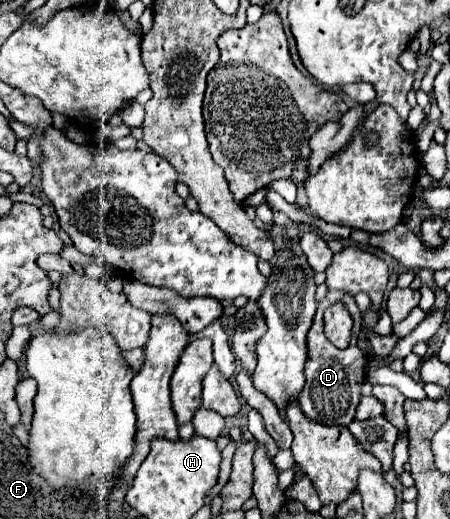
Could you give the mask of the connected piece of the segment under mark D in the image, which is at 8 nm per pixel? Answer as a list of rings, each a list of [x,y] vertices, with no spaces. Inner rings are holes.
[[[327,290],[325,298],[317,306],[317,314],[313,318],[311,332],[307,332],[309,360],[307,360],[307,368],[305,368],[305,386],[303,386],[303,392],[299,394],[299,404],[301,404],[303,414],[309,420],[321,422],[327,426],[349,426],[353,422],[355,408],[361,400],[361,384],[367,378],[367,366],[369,366],[369,356],[357,346],[359,330],[361,330],[361,312],[355,304],[355,298],[347,292]],[[335,302],[343,302],[345,308],[353,316],[353,338],[351,338],[349,348],[345,348],[345,350],[335,348],[323,332],[323,310],[327,306],[333,306]]]

